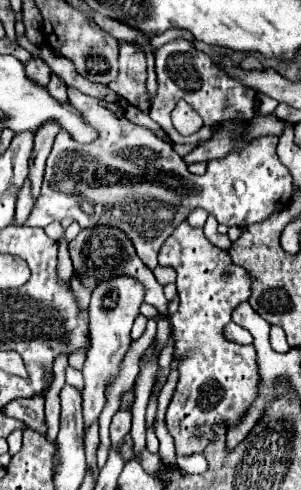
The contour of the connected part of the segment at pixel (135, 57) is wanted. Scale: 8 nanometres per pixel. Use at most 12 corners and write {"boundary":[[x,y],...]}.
{"boundary":[[120,44],[120,72],[108,84],[118,96],[148,110],[146,54]]}

